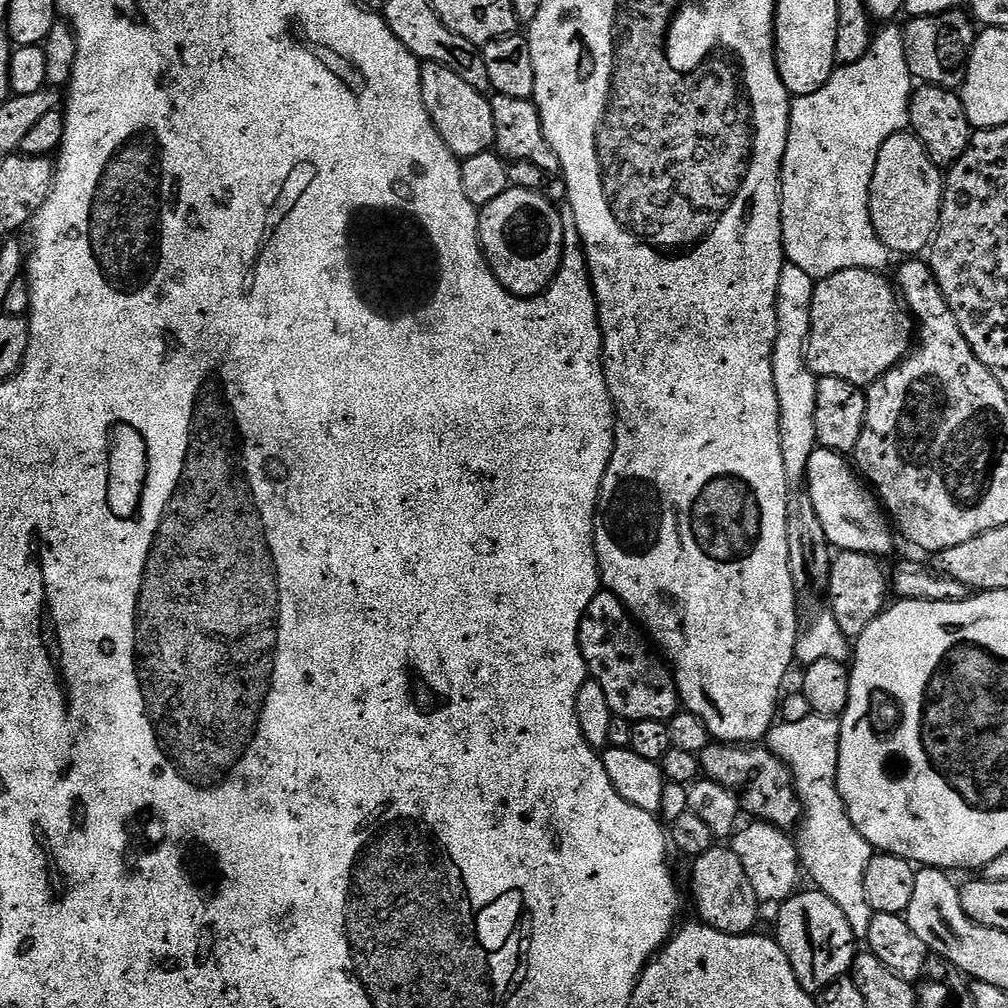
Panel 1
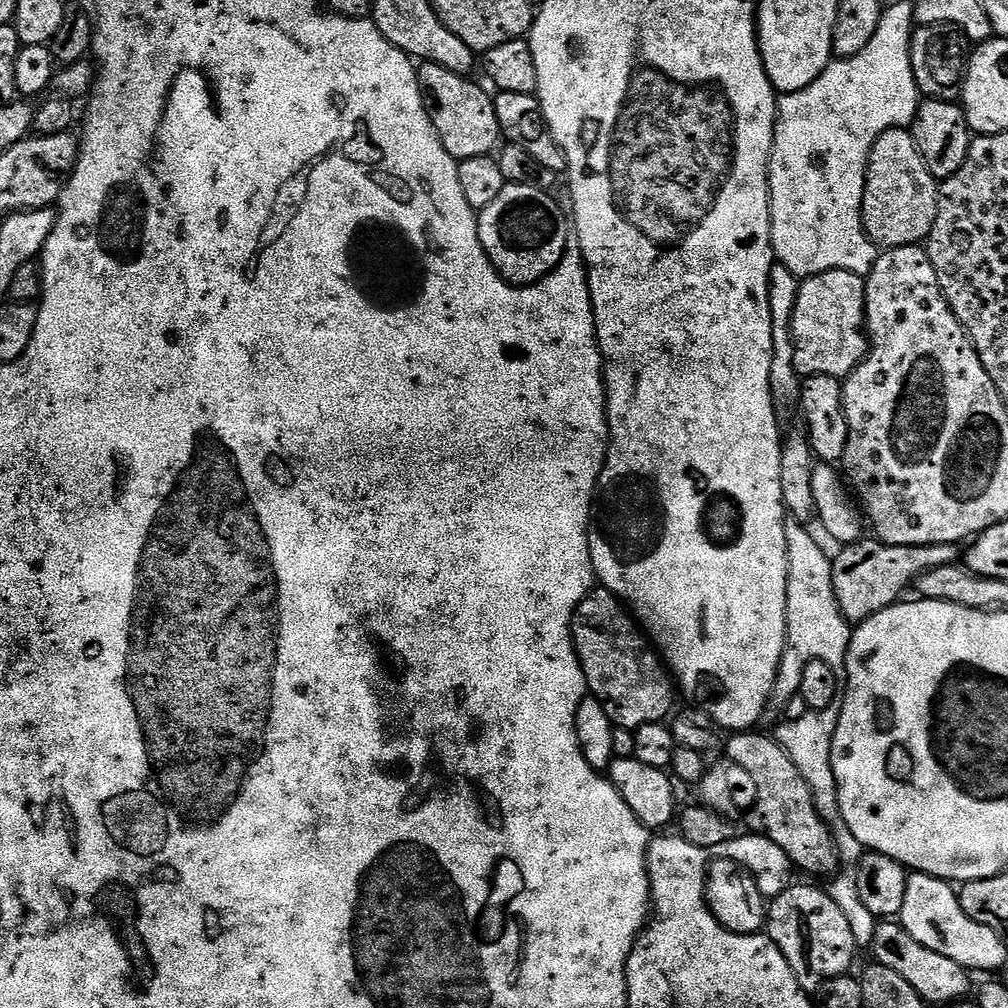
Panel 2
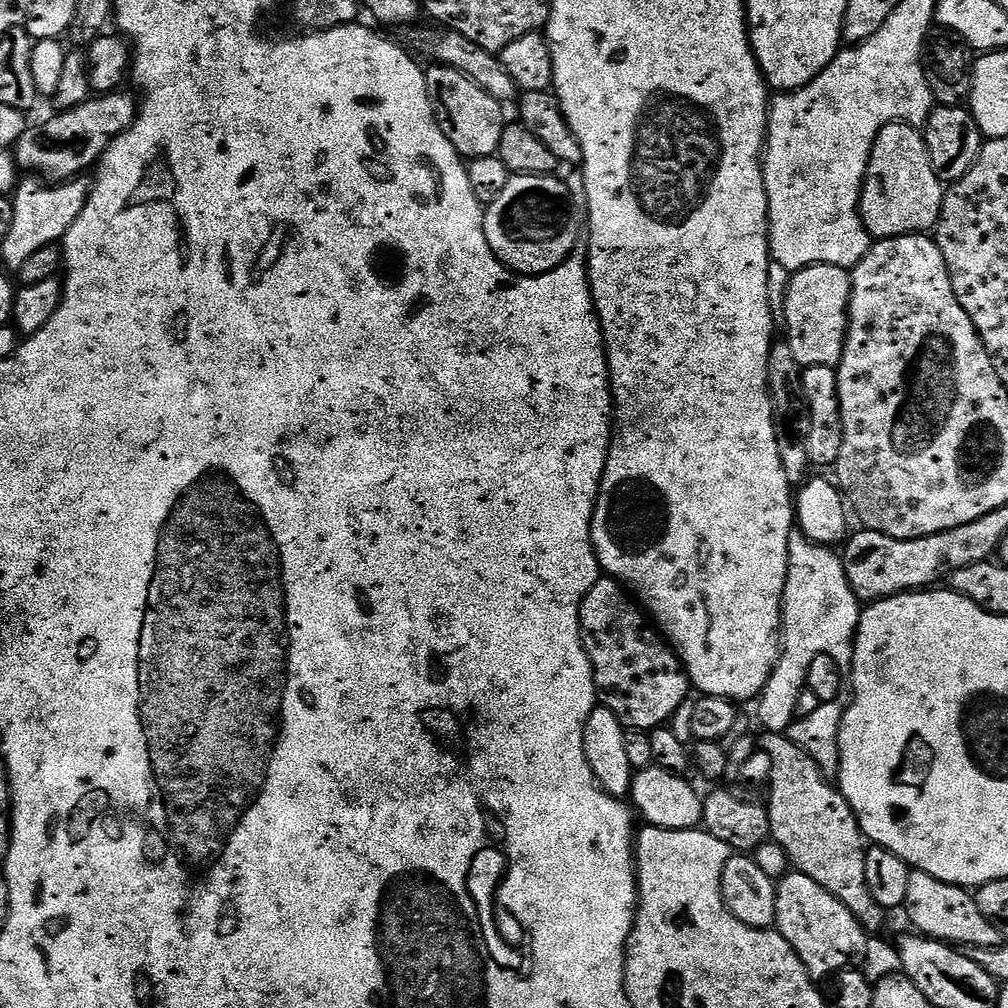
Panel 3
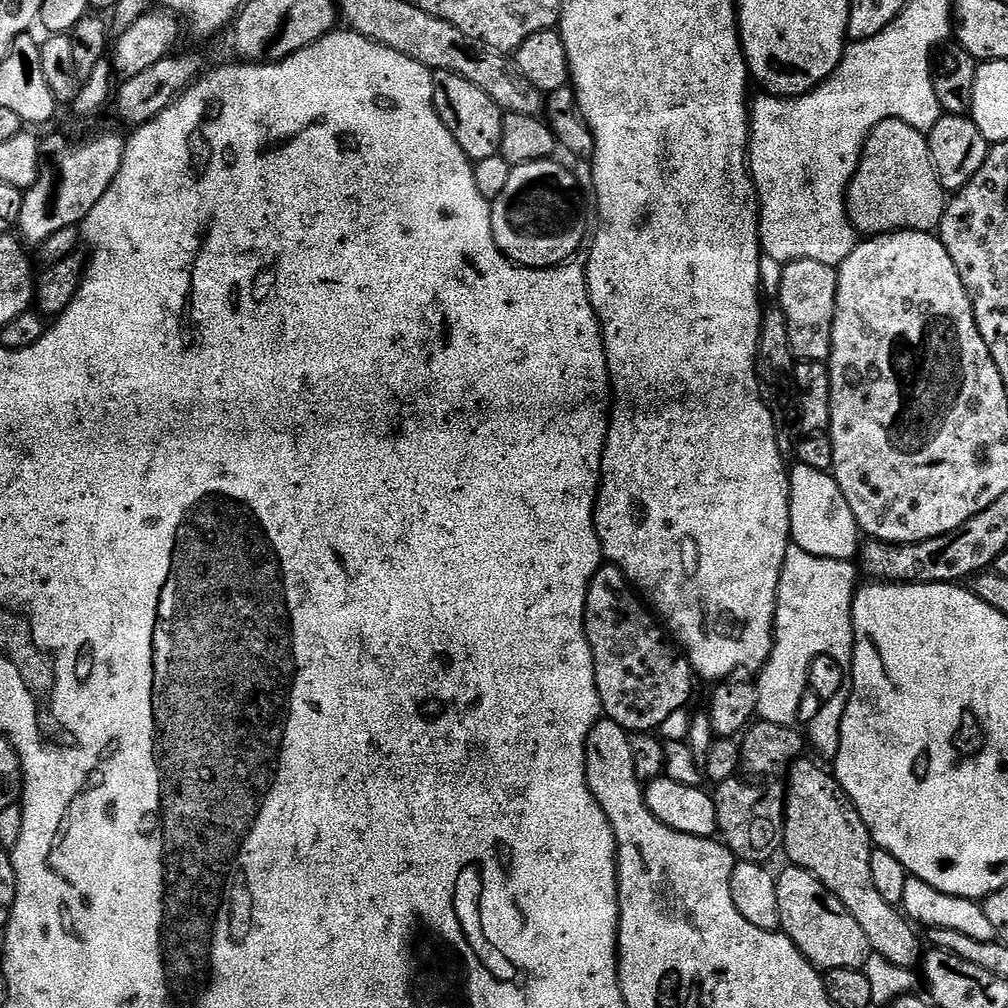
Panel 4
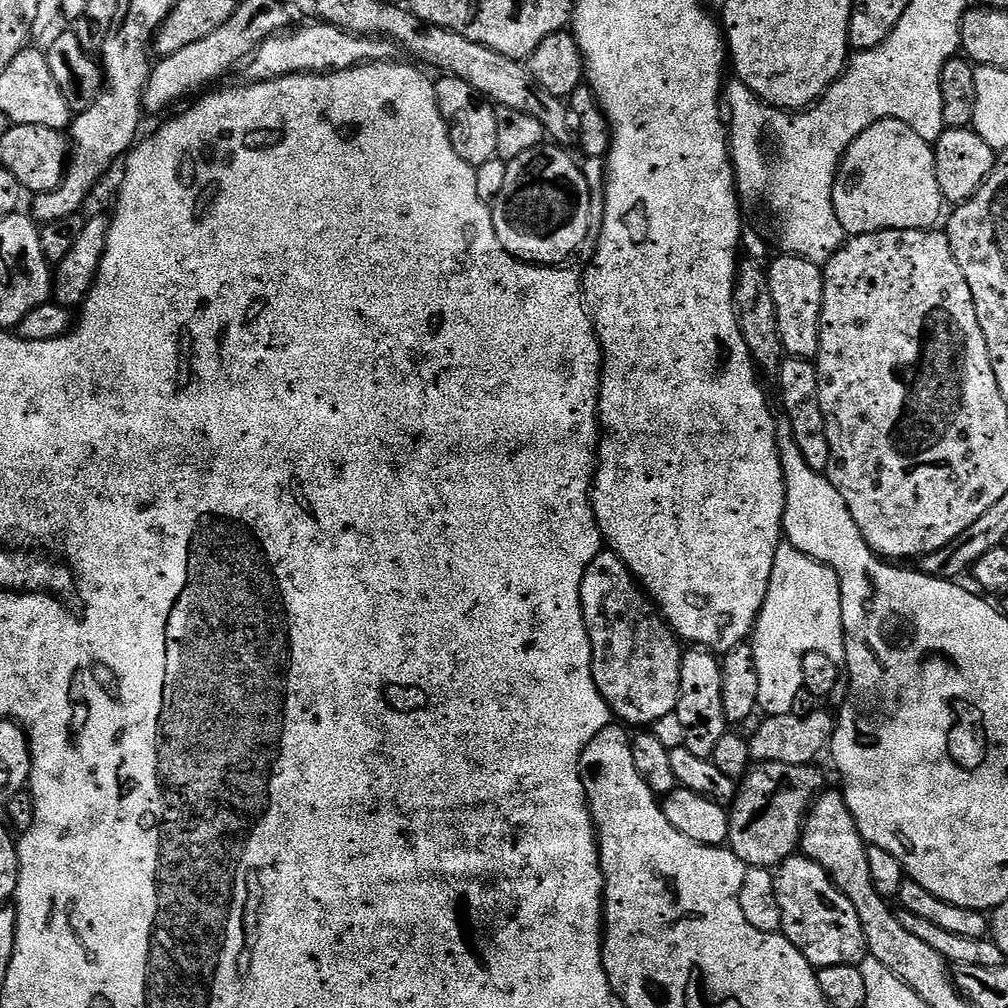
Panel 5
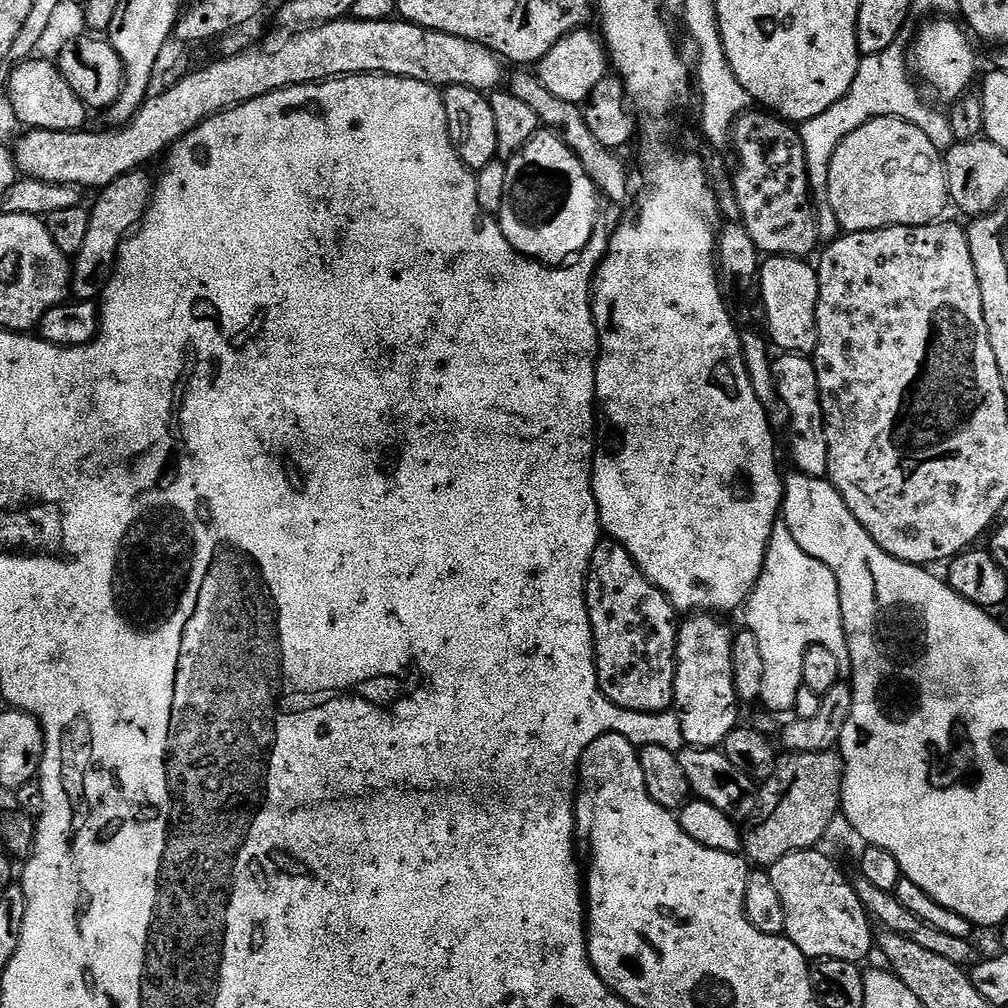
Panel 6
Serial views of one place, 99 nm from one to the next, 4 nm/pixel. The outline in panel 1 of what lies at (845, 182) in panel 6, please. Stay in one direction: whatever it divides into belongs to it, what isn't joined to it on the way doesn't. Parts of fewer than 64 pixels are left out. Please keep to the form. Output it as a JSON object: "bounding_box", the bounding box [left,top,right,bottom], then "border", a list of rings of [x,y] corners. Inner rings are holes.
{"bounding_box":[870,130,944,258],"border":[[[908,130],[886,138],[882,150],[878,150],[878,162],[870,182],[870,218],[889,253],[901,252],[901,257],[912,258],[923,248],[925,251],[937,239],[943,201],[944,176],[928,157],[924,143]]]}

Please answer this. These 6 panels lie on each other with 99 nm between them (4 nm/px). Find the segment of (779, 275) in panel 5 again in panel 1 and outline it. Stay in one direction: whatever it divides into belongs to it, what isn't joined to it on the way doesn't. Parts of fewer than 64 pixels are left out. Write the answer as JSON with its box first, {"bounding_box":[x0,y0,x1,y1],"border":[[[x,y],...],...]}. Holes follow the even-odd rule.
{"bounding_box":[806,270,914,389],"border":[[[842,270],[838,274],[830,274],[826,279],[817,283],[812,295],[812,329],[808,335],[808,347],[806,355],[808,358],[808,368],[817,378],[842,378],[846,382],[856,384],[862,389],[867,389],[868,385],[875,380],[881,380],[891,368],[895,368],[914,347],[914,317],[908,311],[899,291],[894,287],[893,281],[884,277],[880,272],[870,270]]]}

